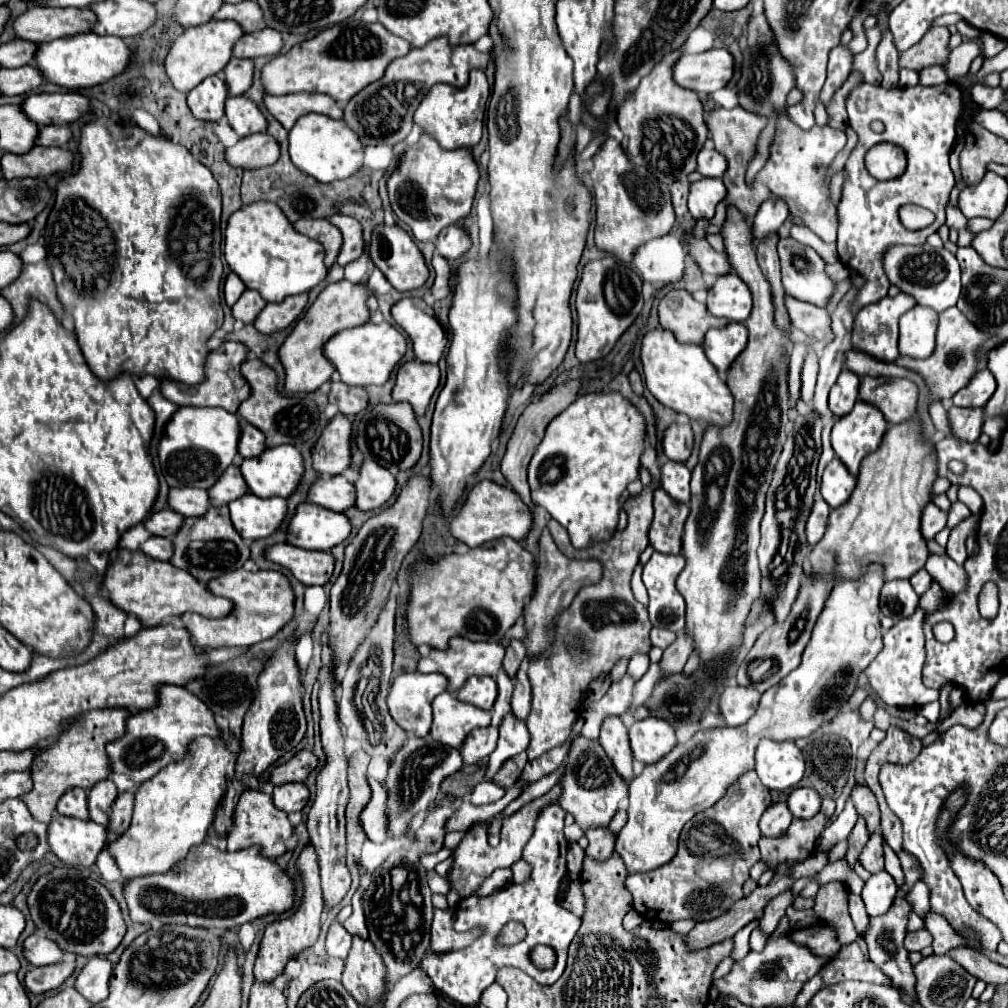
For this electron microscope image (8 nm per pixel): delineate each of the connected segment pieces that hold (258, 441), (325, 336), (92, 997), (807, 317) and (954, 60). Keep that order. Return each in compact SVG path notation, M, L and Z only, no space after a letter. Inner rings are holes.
M242 421L242 435L240 435L240 445L238 445L238 451L244 459L250 459L250 457L258 457L262 455L262 451L266 449L266 437L260 429L252 427L250 423L244 423Z
M346 279L328 285L318 299L310 305L310 309L304 313L304 317L296 323L296 327L292 329L292 333L286 337L286 341L280 347L280 361L286 369L286 383L284 387L292 393L310 393L316 391L322 383L330 381L332 373L336 371L334 365L326 359L324 355L324 345L326 341L336 335L342 329L348 327L356 327L362 325L370 319L370 309L366 305L368 297L372 295L372 291L366 285L356 285L350 283Z
M92 957L76 979L76 991L92 1003L100 1003L108 997L108 983L112 975L112 963L106 957Z
M786 295L786 307L792 319L792 325L800 331L804 331L806 335L830 343L834 339L832 327L830 327L830 313L826 309L820 309L816 305L798 301L794 297Z
M964 41L960 43L952 53L950 53L950 61L944 65L944 69L948 71L948 77L960 77L966 75L970 69L972 59L976 59L980 55L980 45L976 41Z

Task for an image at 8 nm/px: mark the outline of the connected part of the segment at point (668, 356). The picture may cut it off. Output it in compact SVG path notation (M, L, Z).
M654 329L644 335L640 357L644 365L646 387L662 405L706 425L714 427L730 425L734 405L732 393L718 375L718 371L714 369L714 365L708 361L700 345L682 345L670 331Z

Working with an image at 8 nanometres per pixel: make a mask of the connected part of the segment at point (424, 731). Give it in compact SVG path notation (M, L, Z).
M418 671L404 673L394 679L390 695L388 695L388 707L392 719L408 733L414 733L416 737L426 737L432 725L432 701L436 695L444 693L448 689L448 681L442 673L428 673L422 675Z

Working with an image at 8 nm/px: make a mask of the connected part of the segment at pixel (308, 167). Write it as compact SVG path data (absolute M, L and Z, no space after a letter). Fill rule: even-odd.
M306 113L302 115L290 131L290 157L292 163L306 175L330 183L336 179L346 179L362 167L364 145L358 141L358 135L346 127L344 121L336 121L326 115Z

